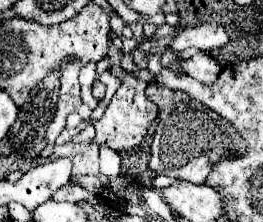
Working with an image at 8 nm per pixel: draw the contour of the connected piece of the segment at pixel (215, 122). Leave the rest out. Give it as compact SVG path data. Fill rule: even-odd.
M155 82L148 84L146 96L158 104L156 132L150 146L150 170L154 174L164 174L170 178L188 180L192 184L204 184L212 168L224 158L238 158L246 154L246 140L234 128L210 110L208 106L194 106L192 98L182 90L168 90Z

